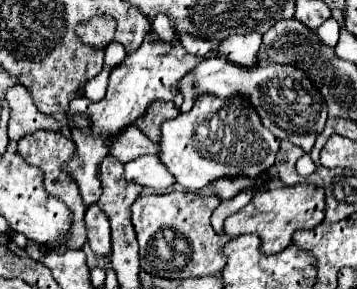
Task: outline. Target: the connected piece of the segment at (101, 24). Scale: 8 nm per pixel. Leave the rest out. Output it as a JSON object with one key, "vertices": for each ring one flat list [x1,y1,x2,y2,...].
{"vertices":[[110,16,94,17,86,25,78,25,78,35,88,45,108,45,113,41,116,21]]}

